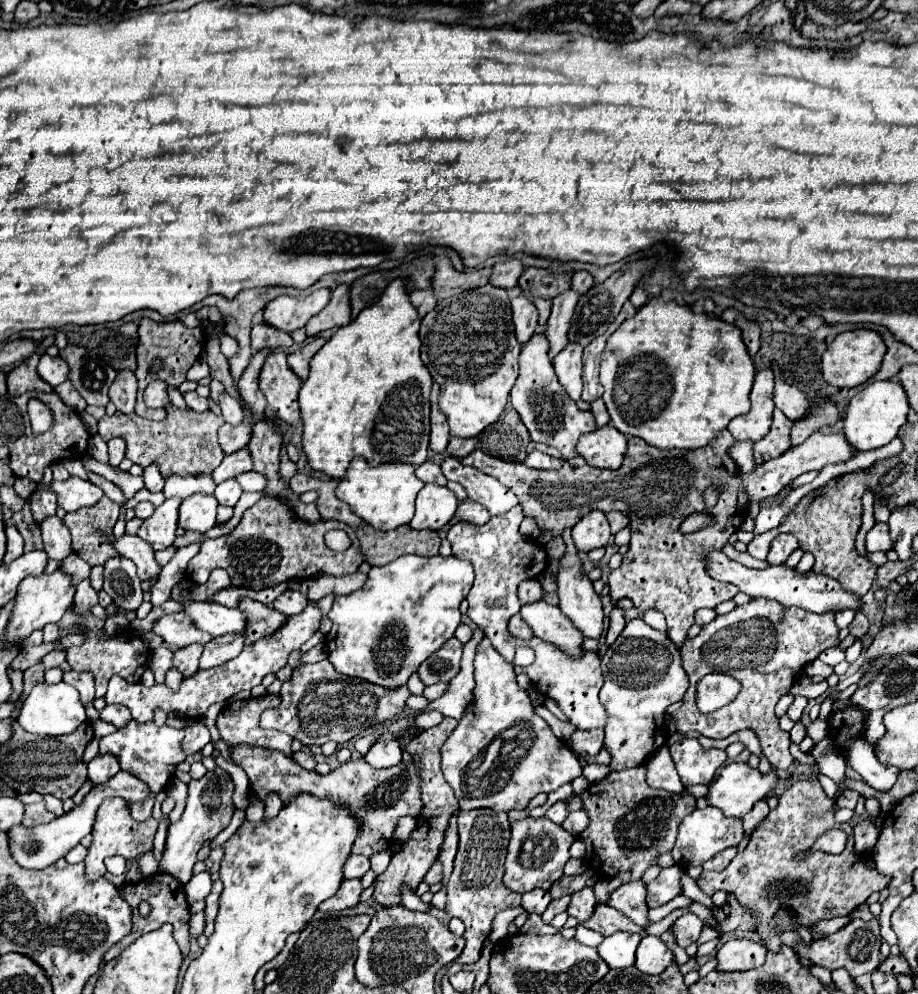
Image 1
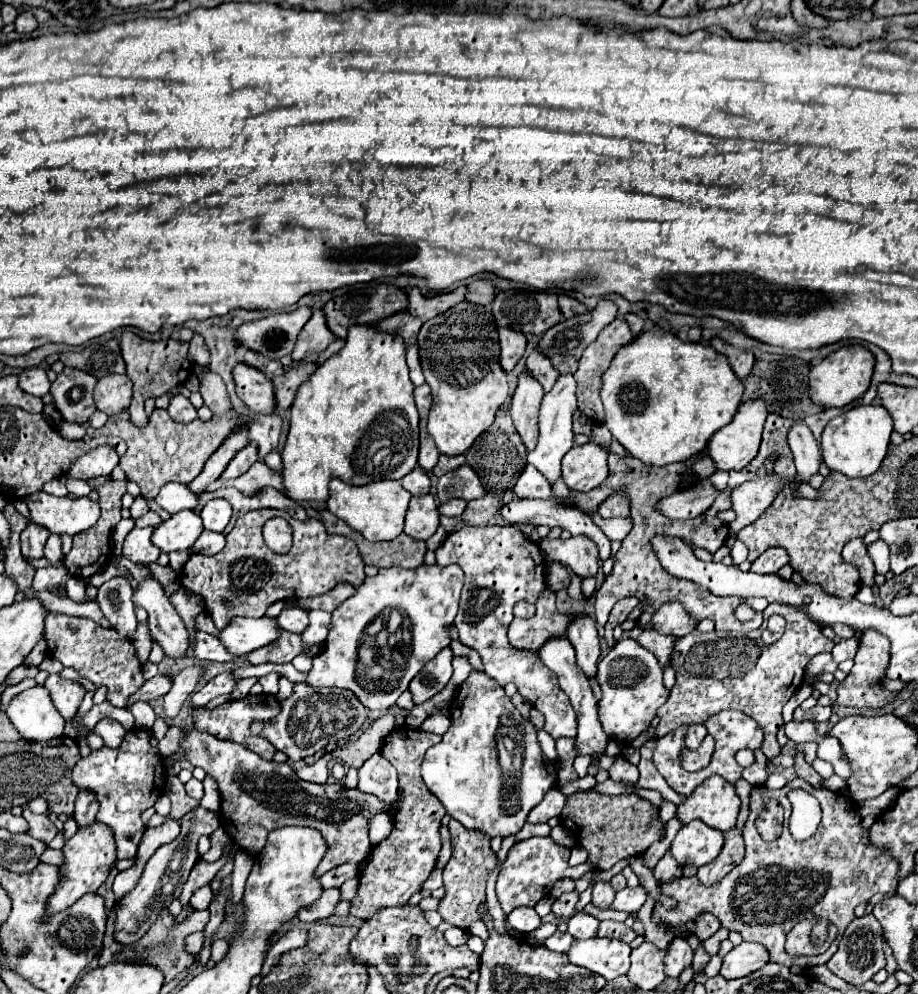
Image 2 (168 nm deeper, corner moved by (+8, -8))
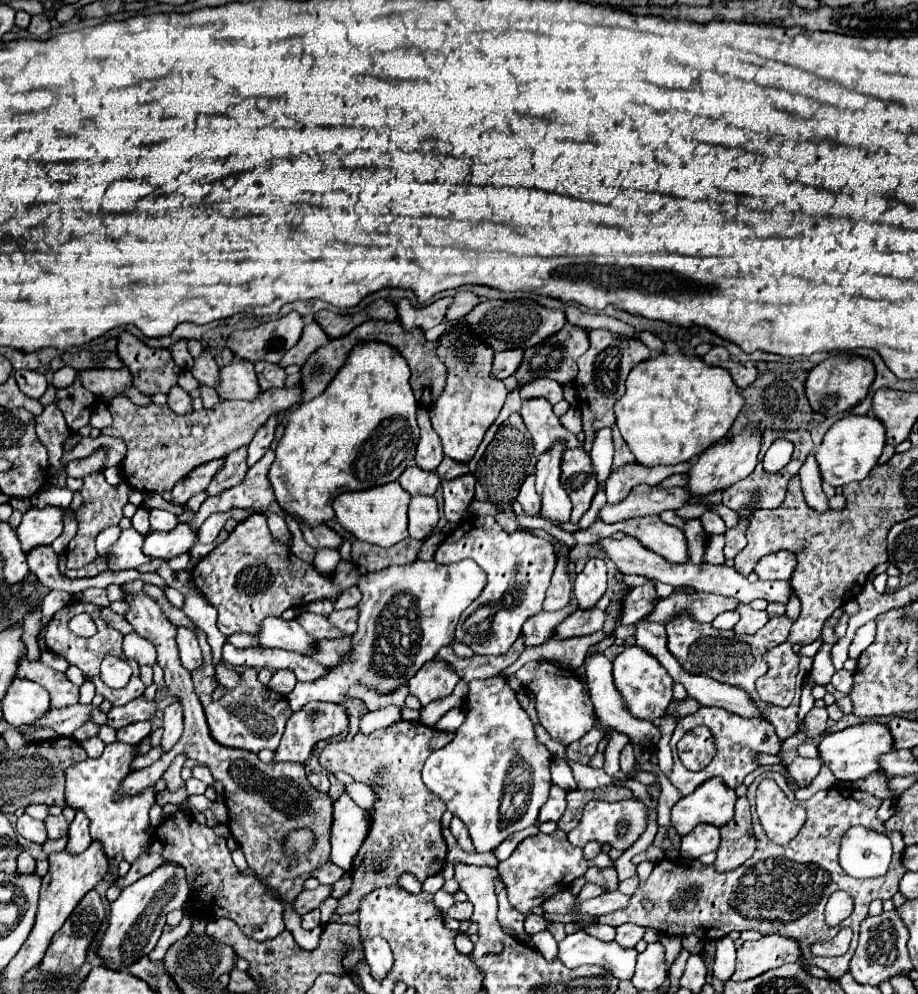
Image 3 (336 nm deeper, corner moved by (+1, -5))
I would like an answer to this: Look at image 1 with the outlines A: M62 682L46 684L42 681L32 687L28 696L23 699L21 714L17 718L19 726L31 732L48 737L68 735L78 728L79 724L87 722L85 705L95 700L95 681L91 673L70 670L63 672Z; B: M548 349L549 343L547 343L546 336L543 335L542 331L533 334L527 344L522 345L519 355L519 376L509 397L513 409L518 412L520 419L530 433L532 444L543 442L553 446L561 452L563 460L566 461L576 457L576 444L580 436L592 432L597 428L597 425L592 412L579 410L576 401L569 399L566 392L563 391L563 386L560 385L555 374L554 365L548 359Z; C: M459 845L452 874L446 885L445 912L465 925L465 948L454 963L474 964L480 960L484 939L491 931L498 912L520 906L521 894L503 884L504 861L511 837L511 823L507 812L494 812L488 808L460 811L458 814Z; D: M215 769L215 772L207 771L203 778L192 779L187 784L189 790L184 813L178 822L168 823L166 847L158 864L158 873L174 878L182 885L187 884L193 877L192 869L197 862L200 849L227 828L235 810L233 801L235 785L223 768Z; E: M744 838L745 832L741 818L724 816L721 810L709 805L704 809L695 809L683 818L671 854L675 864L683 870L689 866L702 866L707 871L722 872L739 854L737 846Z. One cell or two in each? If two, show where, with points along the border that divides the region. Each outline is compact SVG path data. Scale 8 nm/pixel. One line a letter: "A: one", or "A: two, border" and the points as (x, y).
A: two, border (62, 681), (68, 683), (77, 692), (78, 699), (84, 705)
B: one
C: one
D: one
E: two, border (736, 847), (731, 846), (718, 852), (702, 866)

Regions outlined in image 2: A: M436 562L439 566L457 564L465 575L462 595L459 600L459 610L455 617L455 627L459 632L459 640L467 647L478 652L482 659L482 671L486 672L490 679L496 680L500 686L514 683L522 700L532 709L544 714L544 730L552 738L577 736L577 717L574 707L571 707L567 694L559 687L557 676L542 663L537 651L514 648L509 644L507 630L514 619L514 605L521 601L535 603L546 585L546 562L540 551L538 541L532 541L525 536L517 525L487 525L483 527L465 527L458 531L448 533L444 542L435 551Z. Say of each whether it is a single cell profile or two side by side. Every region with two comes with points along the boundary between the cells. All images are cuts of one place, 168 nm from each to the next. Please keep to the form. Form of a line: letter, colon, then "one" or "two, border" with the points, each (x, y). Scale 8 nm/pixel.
A: one

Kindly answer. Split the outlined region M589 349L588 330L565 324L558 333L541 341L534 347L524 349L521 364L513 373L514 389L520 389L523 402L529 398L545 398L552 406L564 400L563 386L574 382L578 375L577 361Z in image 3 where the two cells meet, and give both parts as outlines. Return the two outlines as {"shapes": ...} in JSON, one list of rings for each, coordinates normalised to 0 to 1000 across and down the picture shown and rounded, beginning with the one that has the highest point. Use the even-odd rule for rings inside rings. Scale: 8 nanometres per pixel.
{"shapes":[[[[615,326],[608,335],[593,341],[589,346],[571,351],[568,366],[563,373],[559,375],[559,381],[561,381],[559,392],[566,391],[569,387],[574,387],[574,385],[583,383],[585,380],[598,380],[607,383],[612,388],[625,384],[630,377],[629,363],[639,351],[642,351],[641,332]]],[[[585,380],[583,383],[577,383],[574,387],[566,389],[566,394],[570,404],[575,403],[576,400],[594,400],[601,408],[605,408],[606,405],[614,402],[613,388],[598,380]]]]}

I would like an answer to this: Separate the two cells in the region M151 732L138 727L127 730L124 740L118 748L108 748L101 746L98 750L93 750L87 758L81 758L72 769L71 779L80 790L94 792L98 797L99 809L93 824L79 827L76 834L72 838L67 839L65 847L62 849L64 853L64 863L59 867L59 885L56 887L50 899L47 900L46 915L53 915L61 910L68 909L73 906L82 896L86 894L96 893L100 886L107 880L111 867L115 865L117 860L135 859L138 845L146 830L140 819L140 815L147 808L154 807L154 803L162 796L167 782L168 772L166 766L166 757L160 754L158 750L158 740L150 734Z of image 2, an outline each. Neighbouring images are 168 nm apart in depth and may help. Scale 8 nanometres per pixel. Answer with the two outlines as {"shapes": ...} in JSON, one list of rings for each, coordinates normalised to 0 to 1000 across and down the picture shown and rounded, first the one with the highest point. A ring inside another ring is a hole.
{"shapes":[[[[150,731],[138,734],[129,753],[110,751],[95,763],[88,763],[78,774],[77,784],[87,795],[102,797],[108,814],[105,824],[120,832],[125,842],[127,865],[147,864],[150,850],[159,835],[153,820],[176,801],[182,787],[181,762],[172,755],[172,744],[164,736]]],[[[103,824],[101,829],[86,832],[83,839],[73,844],[68,857],[70,858],[70,868],[64,872],[64,890],[54,900],[54,904],[51,905],[50,921],[72,915],[89,901],[105,898],[117,885],[121,872],[127,866],[124,839],[120,832],[113,828],[108,828],[107,824]]]]}

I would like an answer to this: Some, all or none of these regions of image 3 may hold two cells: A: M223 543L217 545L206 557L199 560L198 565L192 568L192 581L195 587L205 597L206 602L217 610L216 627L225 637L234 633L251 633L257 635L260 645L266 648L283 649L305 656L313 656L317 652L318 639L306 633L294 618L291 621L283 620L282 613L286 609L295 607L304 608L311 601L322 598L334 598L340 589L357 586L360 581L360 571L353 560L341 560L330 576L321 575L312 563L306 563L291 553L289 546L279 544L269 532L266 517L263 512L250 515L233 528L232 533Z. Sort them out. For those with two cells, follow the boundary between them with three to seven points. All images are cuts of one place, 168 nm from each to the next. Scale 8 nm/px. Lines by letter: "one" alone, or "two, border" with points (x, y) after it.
A: two, border (279, 616), (266, 617), (261, 622), (257, 634)

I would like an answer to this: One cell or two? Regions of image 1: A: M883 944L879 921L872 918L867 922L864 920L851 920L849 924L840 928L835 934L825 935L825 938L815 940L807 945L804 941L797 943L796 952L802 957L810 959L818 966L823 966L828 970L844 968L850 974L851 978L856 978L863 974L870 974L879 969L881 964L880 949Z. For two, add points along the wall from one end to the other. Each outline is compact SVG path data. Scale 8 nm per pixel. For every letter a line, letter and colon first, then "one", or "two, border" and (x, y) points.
A: one

